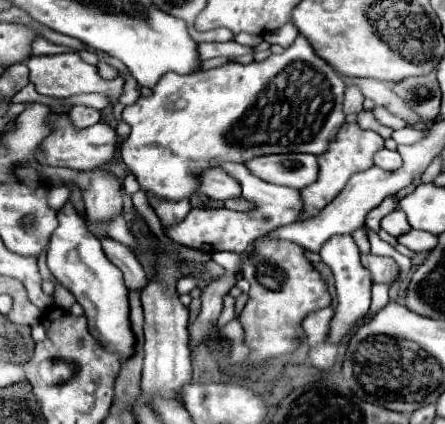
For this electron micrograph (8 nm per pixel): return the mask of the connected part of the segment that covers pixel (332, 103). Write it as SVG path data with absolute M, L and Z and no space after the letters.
M299 35L291 47L281 55L271 55L249 65L227 63L217 69L177 75L165 75L151 97L141 97L137 103L125 107L123 121L131 125L129 139L121 145L121 157L129 171L137 177L143 191L151 191L165 199L191 197L199 189L199 175L205 169L219 167L225 161L245 163L269 153L313 153L327 151L329 141L345 123L343 77L323 61L307 37Z

